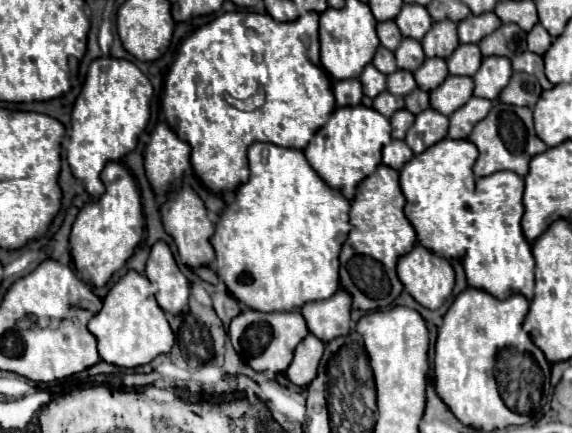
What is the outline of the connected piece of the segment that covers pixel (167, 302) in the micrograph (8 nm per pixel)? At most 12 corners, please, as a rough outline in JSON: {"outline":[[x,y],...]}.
{"outline":[[164,241],[140,275],[166,313],[188,311],[190,283]]}

